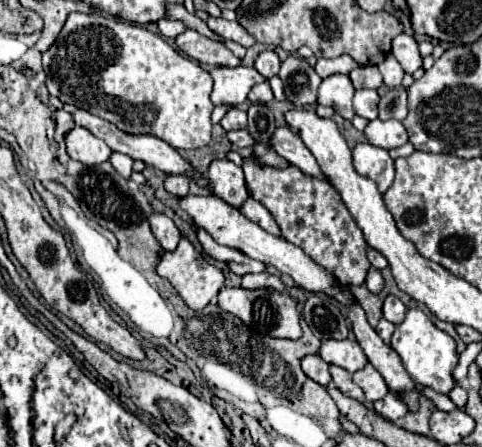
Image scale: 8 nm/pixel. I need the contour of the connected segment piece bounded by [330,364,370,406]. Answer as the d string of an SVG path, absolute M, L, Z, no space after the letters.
M332 364L332 366L330 366L330 374L332 374L334 384L338 386L338 390L340 390L344 396L350 396L350 398L358 400L360 404L370 406L370 404L366 402L366 398L364 398L362 388L358 388L358 384L354 384L354 380L352 380L352 374L350 374L350 372L346 372L344 368L340 368L340 366L334 366L334 364Z

